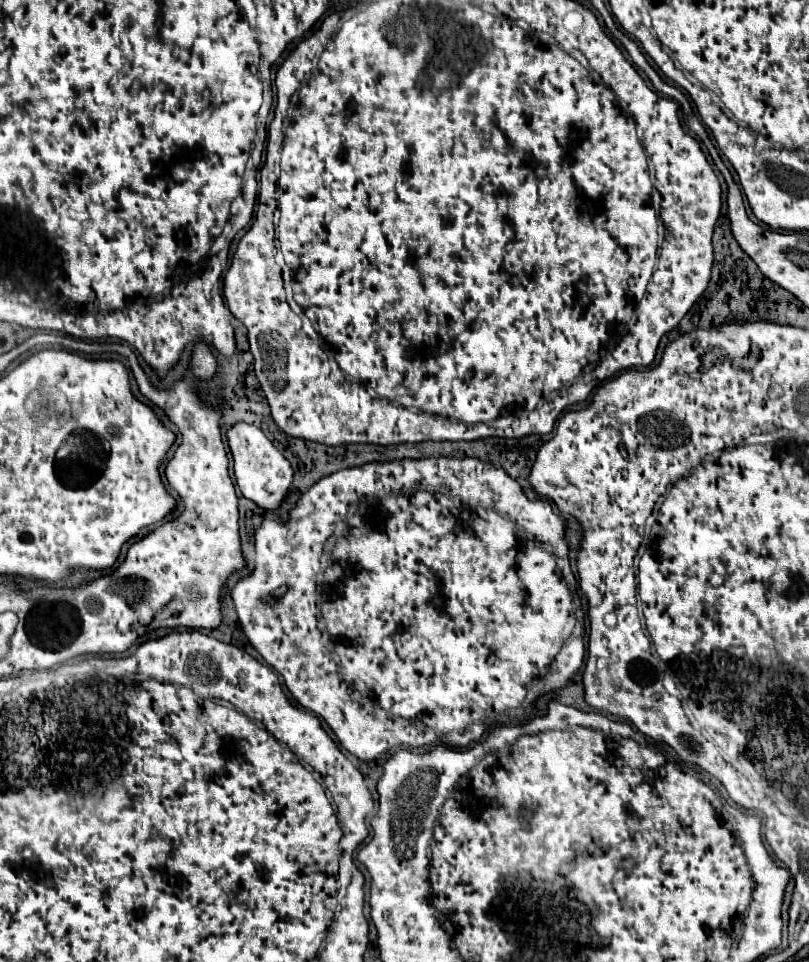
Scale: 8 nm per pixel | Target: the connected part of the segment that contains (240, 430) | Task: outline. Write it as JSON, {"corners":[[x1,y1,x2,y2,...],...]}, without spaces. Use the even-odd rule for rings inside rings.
{"corners":[[247,422,233,424,227,434,227,440,229,440,229,448,233,454,233,462,235,462,233,466,235,482,241,494,265,510,275,510,291,486,291,480,293,480,291,464,267,440,267,436,253,424,247,424]]}

